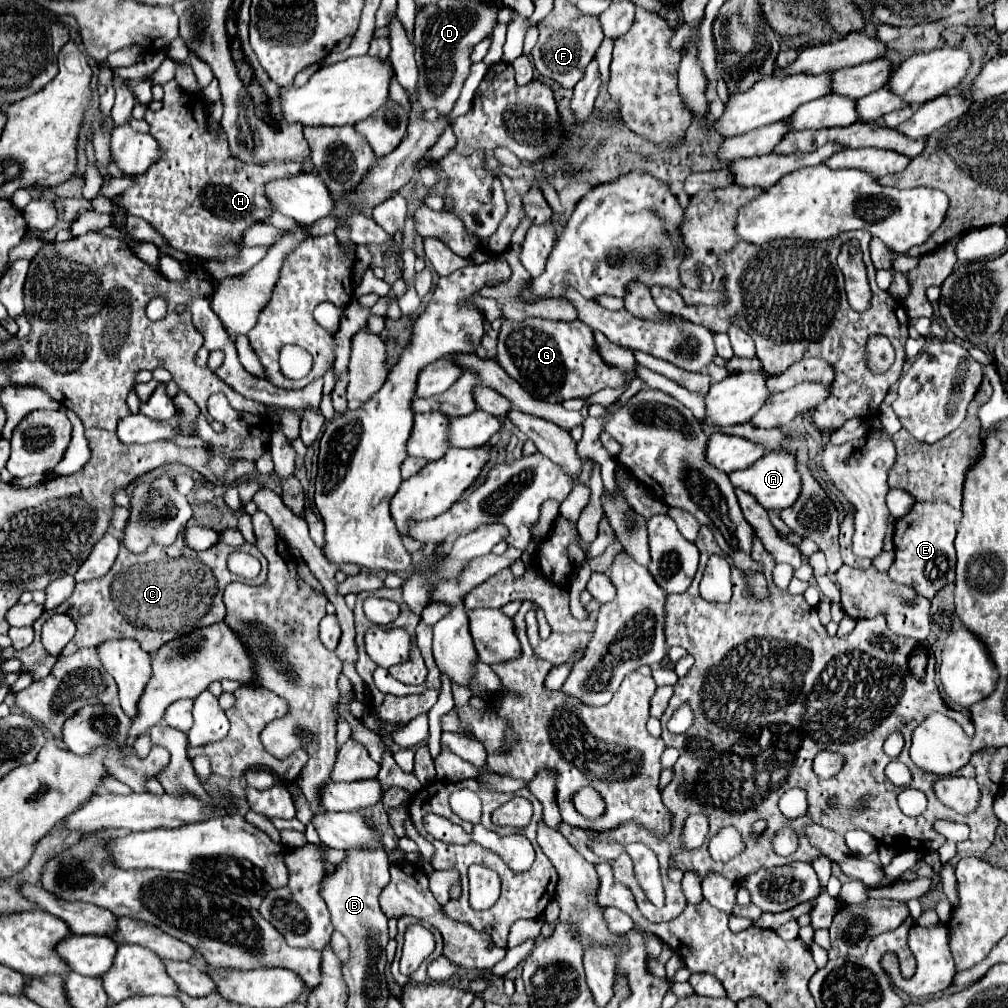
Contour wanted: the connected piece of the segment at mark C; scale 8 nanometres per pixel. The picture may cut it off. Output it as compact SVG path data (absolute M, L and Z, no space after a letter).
M184 530L170 546L150 546L142 554L130 554L120 544L120 554L106 576L78 582L68 602L62 602L56 612L70 614L76 620L76 634L64 648L64 656L74 654L84 646L100 646L114 638L134 638L142 650L154 652L166 642L188 634L190 630L222 622L226 606L222 602L224 588L230 582L263 584L267 579L268 561L262 562L262 572L256 580L244 580L226 568L226 558L236 548L216 542L204 552L192 550L186 544Z

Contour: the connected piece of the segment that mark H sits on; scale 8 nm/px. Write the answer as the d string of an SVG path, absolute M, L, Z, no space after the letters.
M168 80L162 84L164 88L164 108L160 112L146 112L144 120L150 124L150 134L160 144L162 156L156 164L152 164L146 174L134 178L134 186L124 192L124 206L134 216L144 218L158 234L166 238L166 242L174 248L184 252L188 258L198 260L220 260L220 258L232 258L240 252L240 240L244 232L256 224L264 222L272 216L274 210L270 210L270 200L266 200L266 184L278 178L290 178L294 174L314 172L314 164L310 158L304 160L270 160L264 164L244 164L238 162L230 154L230 146L226 142L224 130L210 130L210 124L206 120L206 104L198 96L186 94L176 80Z

